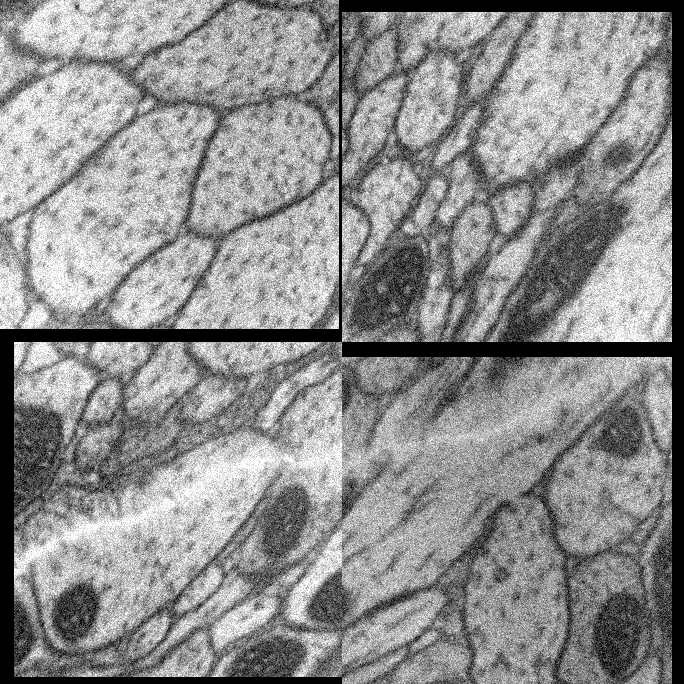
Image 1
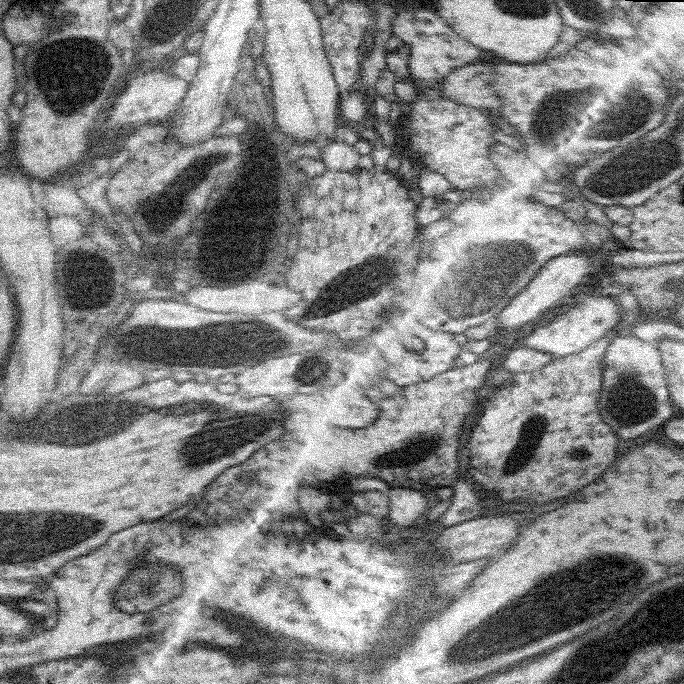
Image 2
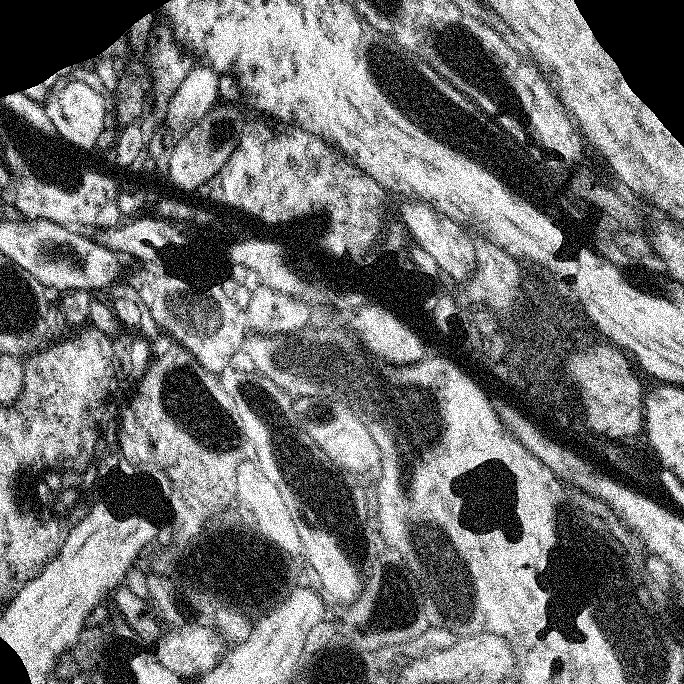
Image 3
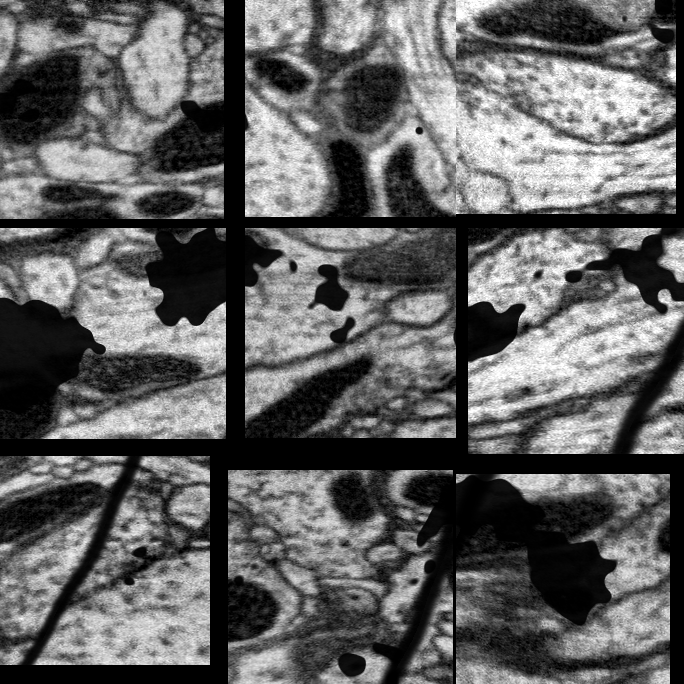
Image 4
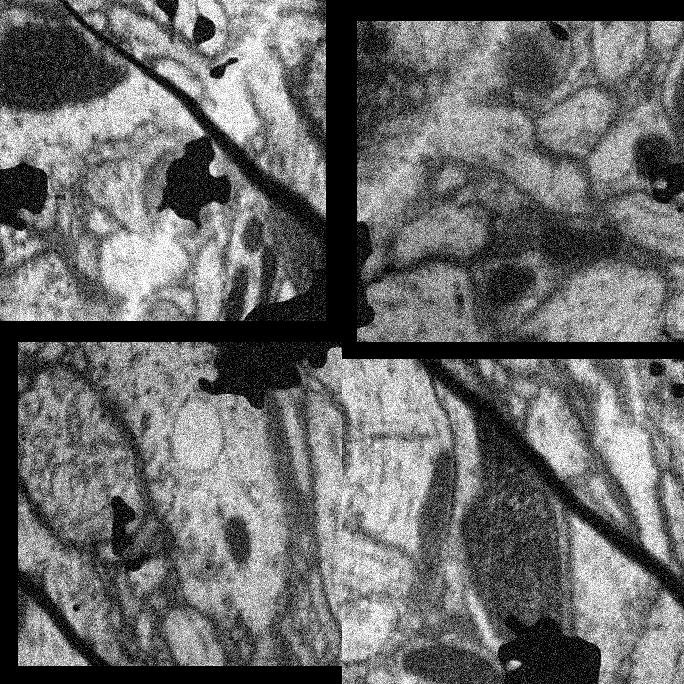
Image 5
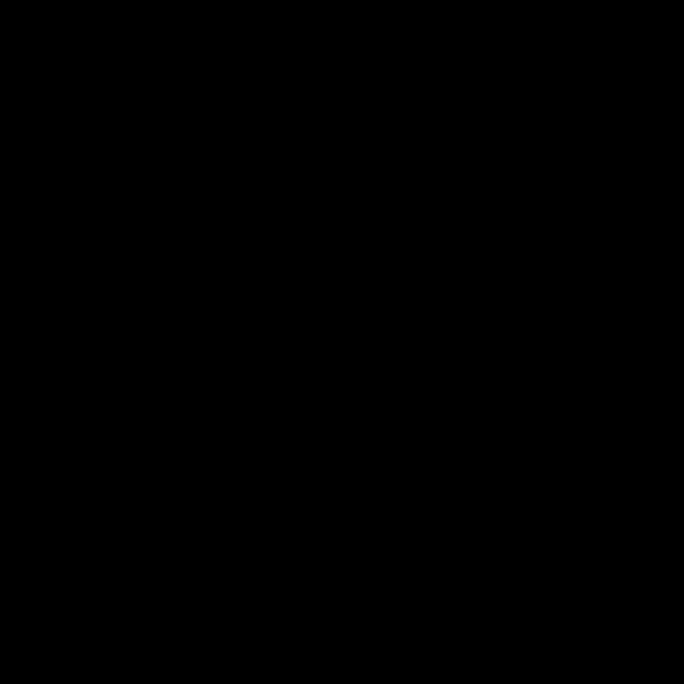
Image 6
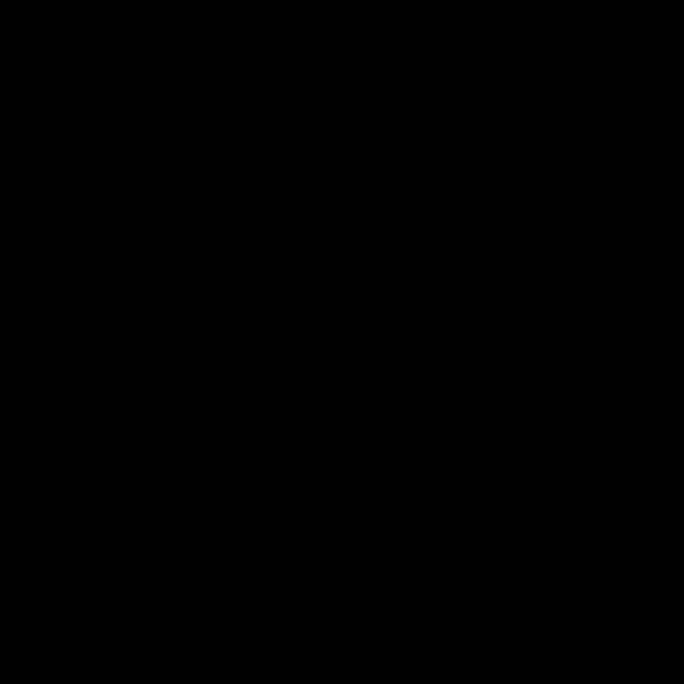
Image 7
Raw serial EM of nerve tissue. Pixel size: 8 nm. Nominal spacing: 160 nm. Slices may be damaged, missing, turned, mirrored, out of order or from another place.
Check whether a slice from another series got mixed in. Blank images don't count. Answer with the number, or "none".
1

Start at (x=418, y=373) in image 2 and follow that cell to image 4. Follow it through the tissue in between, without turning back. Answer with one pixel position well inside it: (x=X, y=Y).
(x=15, y=484)

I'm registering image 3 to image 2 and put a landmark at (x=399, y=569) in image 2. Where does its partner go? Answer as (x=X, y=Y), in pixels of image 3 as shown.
(x=479, y=264)

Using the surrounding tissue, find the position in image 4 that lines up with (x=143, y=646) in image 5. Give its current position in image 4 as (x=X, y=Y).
(x=377, y=421)

